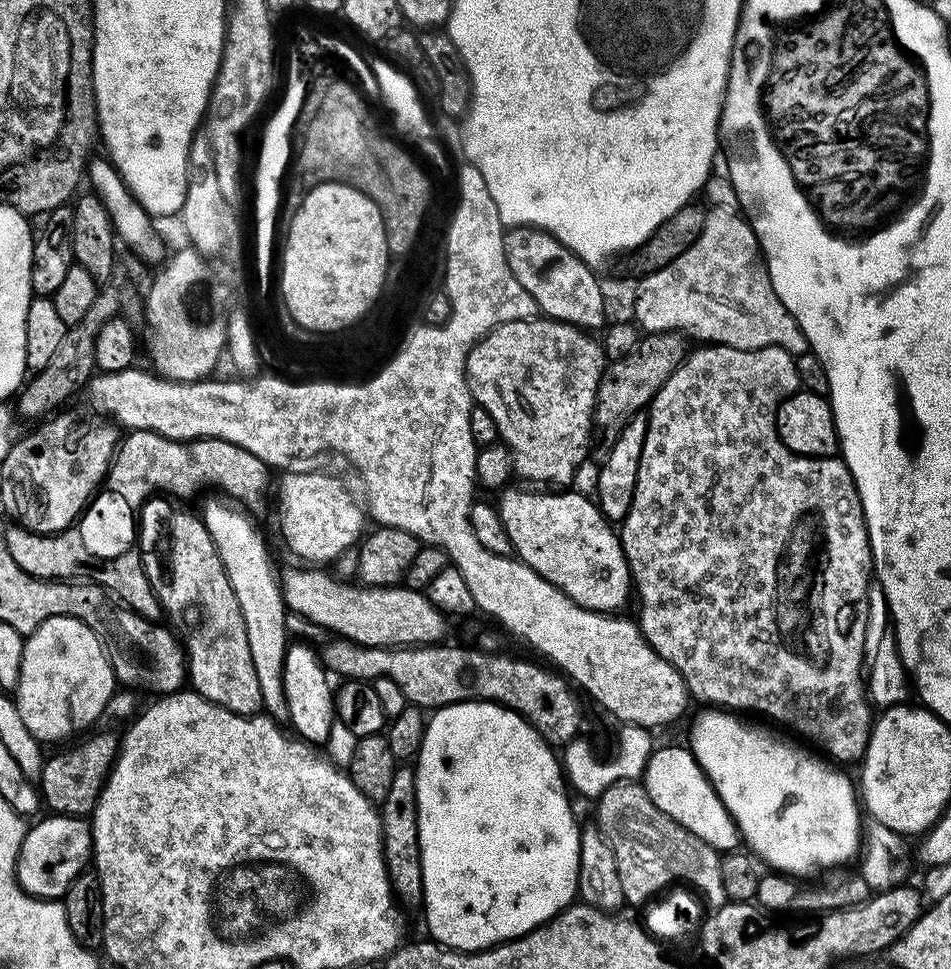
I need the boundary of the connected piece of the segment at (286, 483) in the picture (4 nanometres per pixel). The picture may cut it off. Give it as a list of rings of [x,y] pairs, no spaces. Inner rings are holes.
[[[288,470],[280,480],[280,532],[288,543],[288,548],[297,556],[297,561],[307,562],[312,566],[324,566],[327,560],[336,562],[345,551],[351,549],[365,535],[364,520],[366,512],[356,505],[348,488],[336,476],[328,472],[296,472]]]

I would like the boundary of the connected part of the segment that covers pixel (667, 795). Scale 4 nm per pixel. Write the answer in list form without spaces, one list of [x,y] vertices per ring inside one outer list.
[[[657,747],[647,762],[642,783],[651,801],[664,814],[674,818],[684,829],[702,838],[716,851],[735,851],[739,847],[739,828],[689,747]]]

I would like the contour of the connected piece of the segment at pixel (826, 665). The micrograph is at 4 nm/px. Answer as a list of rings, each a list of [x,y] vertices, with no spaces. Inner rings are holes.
[[[712,344],[711,346],[700,346],[697,348],[700,348],[697,352],[696,349],[689,351],[688,359],[684,360],[676,367],[674,374],[670,374],[670,378],[659,388],[656,392],[656,396],[646,409],[648,425],[646,426],[646,438],[644,439],[642,454],[640,455],[640,465],[638,466],[638,482],[634,486],[634,502],[630,506],[626,518],[618,528],[620,544],[624,547],[624,556],[628,559],[628,570],[632,574],[634,596],[635,599],[640,599],[640,620],[638,619],[638,627],[641,634],[646,638],[648,645],[651,646],[659,656],[666,658],[666,662],[670,662],[670,666],[674,666],[674,670],[678,670],[682,673],[686,686],[688,687],[689,697],[691,697],[693,701],[701,700],[704,706],[711,706],[716,710],[739,710],[741,713],[761,712],[762,715],[769,716],[770,719],[777,720],[778,723],[785,724],[786,727],[793,728],[796,732],[801,732],[801,734],[805,736],[805,738],[803,737],[805,741],[813,740],[814,743],[821,744],[821,746],[829,752],[827,755],[831,757],[833,761],[841,760],[841,762],[836,761],[841,765],[852,763],[855,765],[857,762],[863,761],[864,759],[864,751],[868,748],[868,739],[872,733],[872,725],[874,723],[874,708],[866,695],[866,672],[864,669],[866,664],[864,639],[868,636],[868,624],[864,621],[864,608],[860,605],[868,596],[868,580],[870,584],[870,577],[873,575],[873,570],[872,551],[868,545],[868,531],[864,525],[864,511],[860,505],[860,499],[856,494],[856,487],[852,481],[852,475],[844,464],[843,459],[825,458],[822,456],[802,456],[791,452],[778,438],[778,434],[776,433],[776,408],[782,401],[793,396],[801,387],[800,375],[796,369],[796,356],[793,355],[793,353],[782,350],[781,348],[738,350],[737,348],[727,348],[724,344]]]

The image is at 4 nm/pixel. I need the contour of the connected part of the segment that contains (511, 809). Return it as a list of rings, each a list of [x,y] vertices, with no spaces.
[[[467,700],[461,704],[448,704],[431,713],[424,730],[424,741],[414,760],[416,773],[416,797],[418,798],[418,838],[420,839],[420,865],[424,890],[424,920],[428,923],[427,935],[445,948],[457,948],[459,952],[480,952],[496,944],[505,944],[533,932],[547,920],[552,920],[577,899],[580,878],[581,825],[576,825],[572,804],[568,801],[569,785],[566,783],[561,761],[553,749],[518,713],[501,704],[488,704],[485,700]]]

